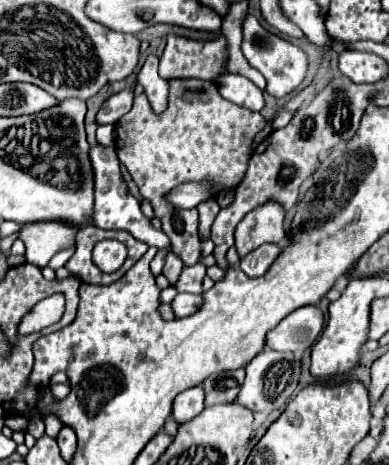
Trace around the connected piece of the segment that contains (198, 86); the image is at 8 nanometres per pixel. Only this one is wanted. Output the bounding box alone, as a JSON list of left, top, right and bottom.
[115,79,267,265]

